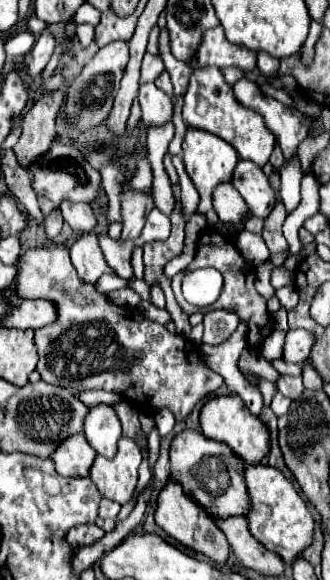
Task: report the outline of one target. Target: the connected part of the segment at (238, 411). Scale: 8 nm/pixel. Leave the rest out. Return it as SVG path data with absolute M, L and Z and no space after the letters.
M220 396L206 402L200 412L200 428L206 438L214 438L218 442L228 444L234 450L234 454L240 456L246 464L260 464L270 452L268 426L246 408L240 396Z

